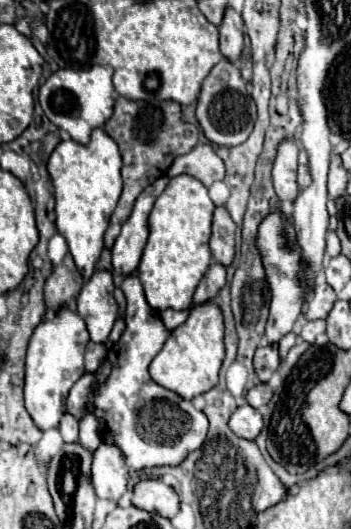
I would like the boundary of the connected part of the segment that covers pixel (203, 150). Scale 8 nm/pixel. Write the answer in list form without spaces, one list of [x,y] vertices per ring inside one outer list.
[[[197,144],[189,154],[179,156],[167,170],[169,178],[177,174],[189,174],[209,188],[215,180],[223,180],[225,164],[211,144]]]

